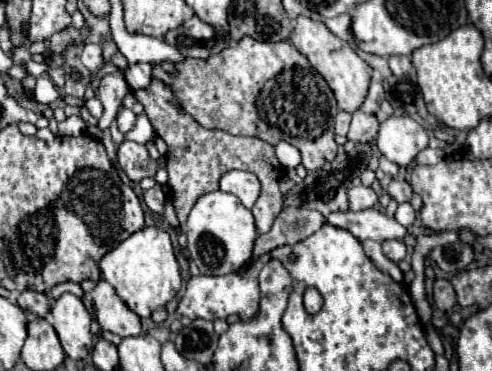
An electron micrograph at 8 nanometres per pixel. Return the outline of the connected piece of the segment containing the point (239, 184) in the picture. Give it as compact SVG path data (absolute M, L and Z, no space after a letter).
M245 170L225 172L219 180L219 190L235 194L247 208L253 208L259 198L259 180L255 174Z

